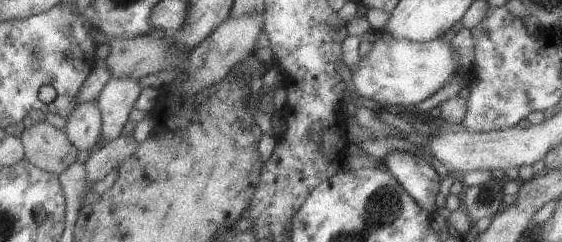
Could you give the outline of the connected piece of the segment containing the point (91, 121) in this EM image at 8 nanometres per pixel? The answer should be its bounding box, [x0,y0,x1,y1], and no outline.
[64,102,101,151]

